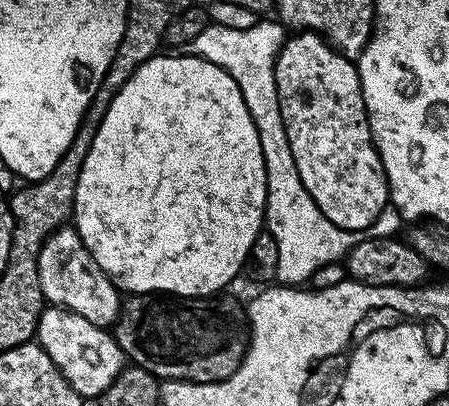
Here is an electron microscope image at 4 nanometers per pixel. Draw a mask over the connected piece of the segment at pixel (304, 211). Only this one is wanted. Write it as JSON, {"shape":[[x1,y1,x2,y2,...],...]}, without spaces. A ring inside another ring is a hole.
{"shape":[[304,194,308,203,300,203,300,195,296,195,296,207,288,207,288,203,266,203,264,221,267,231,278,241,278,273,276,279,284,285,304,285,312,274,324,265,339,263,358,242,357,232,347,231,334,225,314,205,314,197]]}

